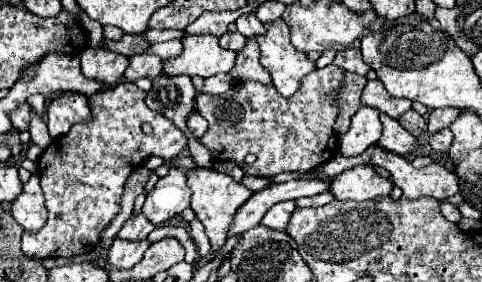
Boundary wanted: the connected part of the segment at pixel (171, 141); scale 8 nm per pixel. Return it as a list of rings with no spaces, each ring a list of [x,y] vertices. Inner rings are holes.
[[[121,82],[115,88],[107,88],[89,96],[89,102],[95,104],[93,120],[87,124],[75,124],[65,136],[55,138],[47,146],[47,150],[39,158],[39,176],[41,176],[41,188],[45,194],[45,206],[49,210],[49,218],[47,218],[47,224],[39,232],[31,232],[29,240],[23,240],[21,250],[27,256],[73,258],[73,256],[79,256],[97,248],[101,242],[101,232],[109,226],[109,222],[121,210],[121,196],[123,196],[125,182],[131,176],[131,172],[139,168],[151,156],[161,156],[163,160],[171,160],[187,148],[189,140],[185,132],[179,130],[165,116],[149,110],[145,106],[145,96],[147,92],[137,88],[135,82]],[[143,122],[149,122],[153,126],[153,132],[149,136],[141,132]]]

